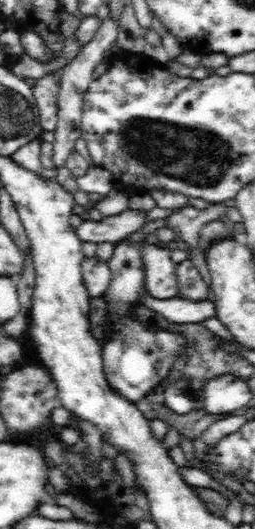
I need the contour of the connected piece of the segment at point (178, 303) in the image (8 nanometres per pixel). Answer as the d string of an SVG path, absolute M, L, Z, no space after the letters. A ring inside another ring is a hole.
M149 295L141 297L143 305L160 313L173 323L203 322L209 317L215 317L215 302L213 298L191 300L183 298L155 299Z

